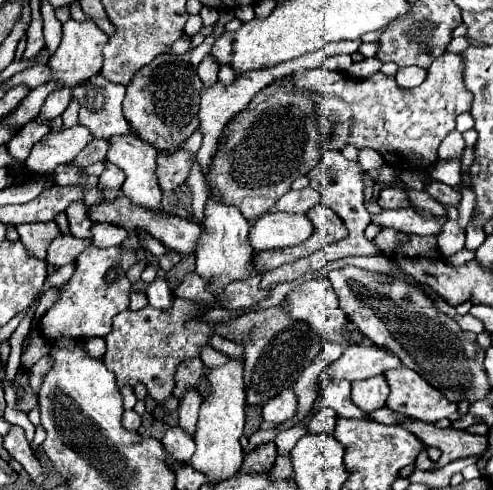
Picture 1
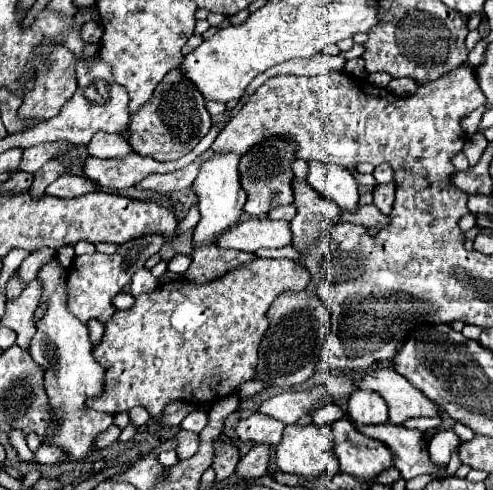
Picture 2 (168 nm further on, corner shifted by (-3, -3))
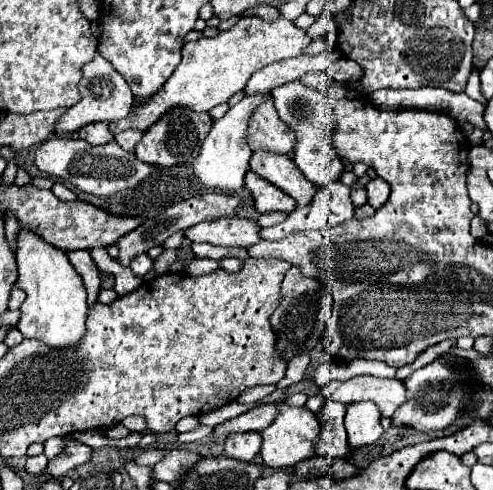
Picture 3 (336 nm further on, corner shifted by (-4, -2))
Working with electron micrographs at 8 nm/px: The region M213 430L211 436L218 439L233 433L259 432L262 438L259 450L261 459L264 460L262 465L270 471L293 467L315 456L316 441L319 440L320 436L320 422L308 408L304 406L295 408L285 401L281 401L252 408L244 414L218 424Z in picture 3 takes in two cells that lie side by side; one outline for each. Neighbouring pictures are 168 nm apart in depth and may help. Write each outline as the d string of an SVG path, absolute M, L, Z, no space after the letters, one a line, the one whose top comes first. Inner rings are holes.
M281 401L277 403L277 414L273 422L259 434L262 438L259 453L264 460L264 468L268 471L285 469L315 456L316 441L320 436L320 422L308 408L295 408Z
M267 403L244 412L235 418L230 418L218 424L212 432L213 438L224 438L233 433L259 432L273 422L277 414L277 403Z

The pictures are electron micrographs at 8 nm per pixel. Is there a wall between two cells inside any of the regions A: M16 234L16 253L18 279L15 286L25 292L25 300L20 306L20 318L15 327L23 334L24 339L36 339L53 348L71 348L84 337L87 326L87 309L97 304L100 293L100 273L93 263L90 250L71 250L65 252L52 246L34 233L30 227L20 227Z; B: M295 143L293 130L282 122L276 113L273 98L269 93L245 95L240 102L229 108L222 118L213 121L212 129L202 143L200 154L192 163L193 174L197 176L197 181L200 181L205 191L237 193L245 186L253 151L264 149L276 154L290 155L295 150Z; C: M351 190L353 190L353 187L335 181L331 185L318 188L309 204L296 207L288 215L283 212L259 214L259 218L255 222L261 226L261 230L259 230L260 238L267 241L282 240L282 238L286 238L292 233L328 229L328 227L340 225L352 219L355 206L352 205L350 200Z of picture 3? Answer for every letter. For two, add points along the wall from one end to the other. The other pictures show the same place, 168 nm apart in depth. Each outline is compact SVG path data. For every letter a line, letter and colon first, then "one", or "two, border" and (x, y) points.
A: two, border (66, 252), (71, 265), (82, 278), (87, 293), (86, 302), (89, 305)
B: two, border (269, 95), (249, 117), (246, 141), (252, 151)
C: two, border (287, 215), (279, 223), (261, 227)

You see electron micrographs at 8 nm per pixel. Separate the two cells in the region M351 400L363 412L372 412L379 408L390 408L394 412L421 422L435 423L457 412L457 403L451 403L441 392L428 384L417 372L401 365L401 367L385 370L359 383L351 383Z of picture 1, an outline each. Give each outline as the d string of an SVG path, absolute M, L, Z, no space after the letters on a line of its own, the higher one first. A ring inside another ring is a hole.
M401 365L381 375L389 386L386 406L394 412L427 423L435 423L457 412L457 403L449 402L410 368Z
M382 375L351 383L352 403L366 413L384 408L388 394L389 386Z

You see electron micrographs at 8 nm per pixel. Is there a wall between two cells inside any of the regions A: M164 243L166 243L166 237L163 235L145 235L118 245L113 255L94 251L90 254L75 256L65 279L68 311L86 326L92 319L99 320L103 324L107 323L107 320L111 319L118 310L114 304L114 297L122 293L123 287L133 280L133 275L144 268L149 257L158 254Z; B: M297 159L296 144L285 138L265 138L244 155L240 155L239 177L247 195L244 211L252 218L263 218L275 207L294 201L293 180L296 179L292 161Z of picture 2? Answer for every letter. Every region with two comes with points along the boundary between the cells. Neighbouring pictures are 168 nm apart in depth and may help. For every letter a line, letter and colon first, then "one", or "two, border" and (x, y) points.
A: one
B: one

